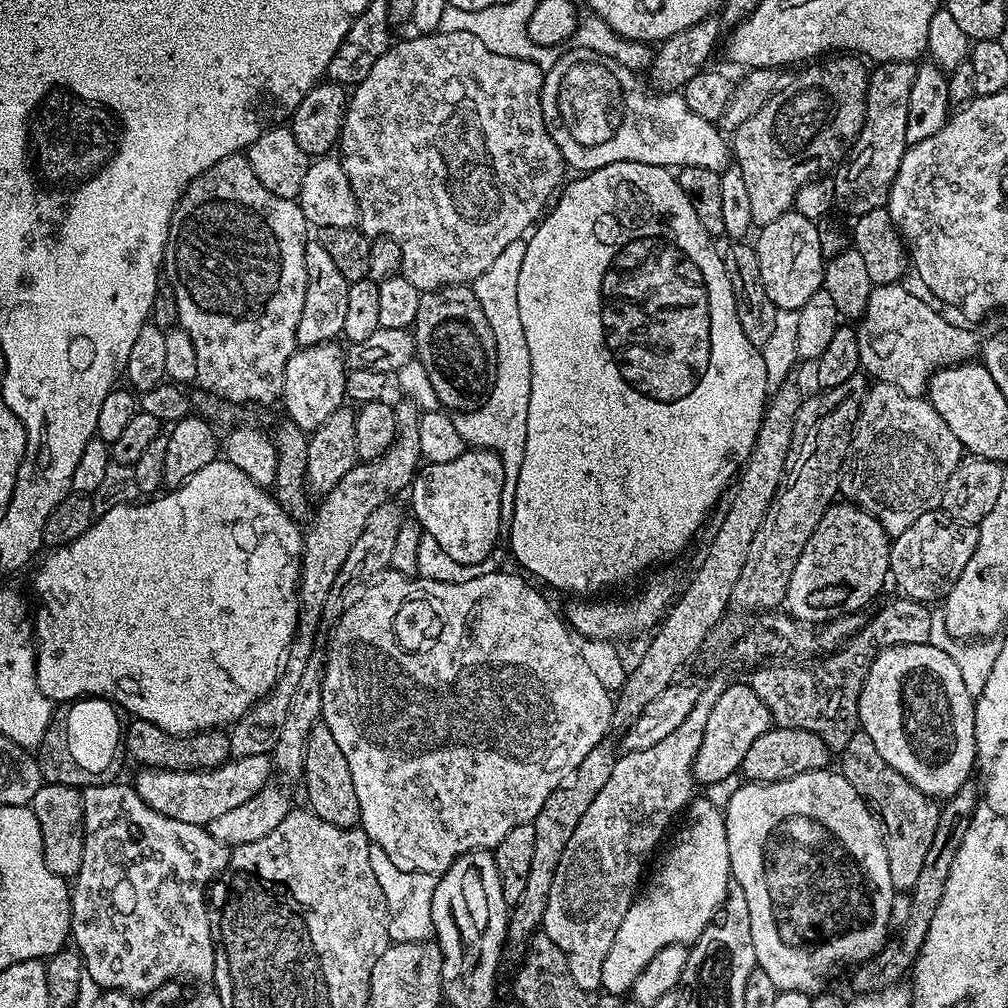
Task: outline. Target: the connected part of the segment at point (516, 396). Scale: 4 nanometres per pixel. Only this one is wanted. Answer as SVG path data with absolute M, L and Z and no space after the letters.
M518 238L514 242L510 242L510 246L506 246L506 250L502 250L502 254L498 254L498 258L494 258L494 262L490 262L490 266L486 266L486 270L482 270L482 274L478 274L476 280L471 281L470 287L472 293L478 298L478 302L482 306L482 314L486 314L486 322L490 322L490 334L494 334L494 350L496 351L496 377L492 383L490 394L486 398L486 402L480 408L475 408L473 412L457 412L452 416L454 426L458 430L458 434L464 439L465 445L472 448L486 448L489 452L498 454L498 458L502 462L502 474L504 475L504 485L502 486L502 504L514 504L514 490L518 486L518 470L522 470L522 457L526 454L526 414L530 414L530 349L526 347L526 333L522 330L522 317L518 314L518 273L522 271L522 261L526 255L526 243L523 239Z

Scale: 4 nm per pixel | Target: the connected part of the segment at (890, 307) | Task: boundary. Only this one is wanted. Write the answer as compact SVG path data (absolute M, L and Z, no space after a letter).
M903 283L873 287L864 315L855 325L861 369L873 381L889 384L911 396L924 396L930 378L939 368L949 368L951 364L971 361L978 352L978 336L968 328L959 328L958 325L951 324L942 313L940 308L931 308L926 306L926 302L914 298L914 294L905 290Z

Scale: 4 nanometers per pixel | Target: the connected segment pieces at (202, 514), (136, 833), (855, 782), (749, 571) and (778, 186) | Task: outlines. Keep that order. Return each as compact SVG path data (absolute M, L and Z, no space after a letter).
M217 458L202 466L202 470L198 470L198 474L191 476L185 484L179 484L155 498L114 506L114 510L95 517L82 538L70 542L64 548L51 549L32 580L32 588L36 591L41 606L48 611L40 612L37 616L35 613L34 616L34 636L38 641L36 681L42 694L46 694L46 698L53 702L103 697L124 712L128 711L129 717L154 722L154 726L175 736L189 736L195 732L207 732L217 726L235 724L238 718L242 718L242 714L246 714L246 710L254 707L257 700L274 687L280 677L288 647L292 645L292 635L296 632L296 621L300 618L302 553L304 537L301 525L289 518L269 489L254 483L226 458Z
M121 782L95 785L93 788L83 789L84 793L84 849L82 850L82 866L78 874L71 881L72 894L72 934L75 951L79 952L84 961L87 976L94 978L94 982L101 990L125 992L133 998L149 996L163 984L169 982L196 982L192 980L212 980L214 974L214 946L212 945L212 927L208 910L210 907L210 885L216 877L224 871L230 855L229 845L218 842L208 833L207 827L190 822L178 822L178 818L166 818L166 814L158 814L138 795L135 787L128 788Z
M857 730L854 738L846 742L846 746L838 754L838 760L840 760L839 772L846 778L846 782L850 782L850 786L854 786L854 790L858 790L864 805L871 810L872 817L880 826L880 837L886 850L886 862L890 862L890 882L893 889L897 893L907 893L914 886L914 882L918 882L922 861L930 851L930 842L934 842L934 830L938 830L941 805L933 797L922 794L922 790L914 787L909 780L902 778L902 774L898 774L898 770L894 770L894 766L890 766L886 758L882 758L882 754L878 754L870 734L862 730Z
M857 374L846 378L842 386L825 388L817 391L817 396L801 399L800 409L794 422L794 434L790 442L790 450L786 454L784 477L770 502L770 510L766 510L766 518L762 518L762 526L758 526L758 534L754 534L754 542L750 542L750 554L746 554L746 562L742 565L742 574L734 586L732 604L745 608L748 612L768 612L785 603L790 586L790 574L794 574L794 566L798 566L798 558L802 558L802 550L806 550L806 542L810 542L810 534L822 522L822 514L837 499L840 491L840 471L844 468L844 459L848 457L848 447L852 441L852 431L856 429L856 419L860 413L860 402L868 393L870 380L867 375Z
M836 54L823 62L805 67L805 72L800 76L801 82L808 84L805 88L777 92L768 99L766 106L762 106L762 110L758 110L758 114L754 114L754 118L742 122L742 126L734 130L733 136L736 137L731 137L730 148L734 153L734 163L740 167L746 178L753 225L763 226L774 222L774 218L778 218L795 205L796 195L802 186L806 186L809 180L817 179L821 174L831 173L845 159L846 142L856 139L866 110L866 90L870 72L859 62L861 63L855 55Z

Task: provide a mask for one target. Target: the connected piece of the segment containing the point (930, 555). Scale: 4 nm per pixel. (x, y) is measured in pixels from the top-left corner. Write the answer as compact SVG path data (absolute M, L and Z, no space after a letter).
M943 510L922 514L914 526L902 530L891 541L888 550L891 583L896 583L904 591L901 593L913 602L943 601L962 570L966 570L966 562L970 562L979 537L977 525L956 520Z

